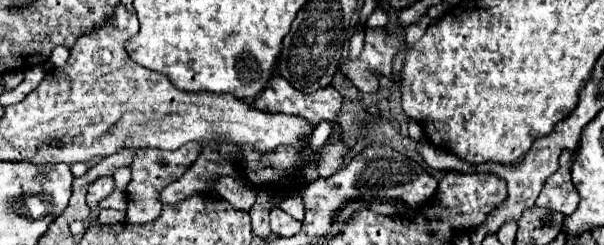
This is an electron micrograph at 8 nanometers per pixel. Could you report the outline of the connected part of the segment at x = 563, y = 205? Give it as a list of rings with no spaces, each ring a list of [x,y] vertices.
[[[570,150],[562,152],[562,166],[556,170],[554,176],[546,178],[544,188],[540,192],[540,198],[536,200],[536,206],[540,208],[550,208],[562,214],[572,214],[578,206],[578,194],[576,188],[570,180],[570,164],[572,164],[572,154]]]

